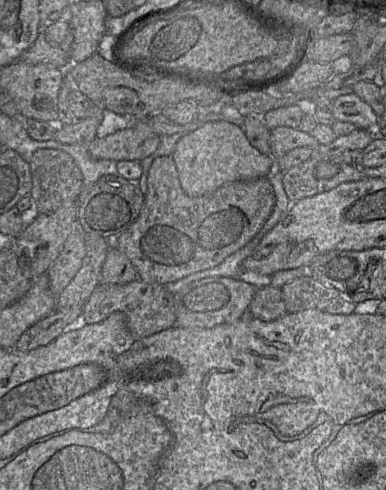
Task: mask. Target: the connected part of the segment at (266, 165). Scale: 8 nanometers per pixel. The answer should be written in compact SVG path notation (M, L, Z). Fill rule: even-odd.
M212 121L184 135L175 144L174 160L181 188L189 197L207 195L234 182L268 177L275 170L275 159L263 154L248 141L239 126L227 121Z

